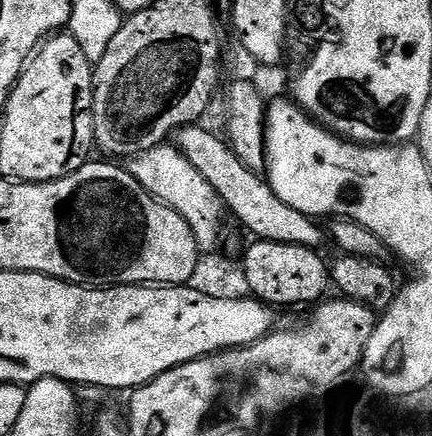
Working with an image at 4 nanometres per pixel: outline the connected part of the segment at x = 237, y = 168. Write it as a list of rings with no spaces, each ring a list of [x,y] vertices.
[[[196,123],[179,129],[175,134],[175,147],[185,155],[187,162],[191,162],[195,170],[199,170],[199,174],[203,174],[203,178],[207,178],[207,182],[225,204],[228,215],[232,219],[234,216],[250,232],[250,237],[267,242],[283,242],[287,246],[307,246],[315,249],[320,249],[321,243],[326,243],[326,233],[322,227],[320,230],[315,225],[318,223],[315,223],[314,217],[287,206],[287,202],[283,202],[277,197],[275,190],[271,190],[268,179],[252,172],[222,137],[220,140],[215,133],[201,127],[200,123]]]

